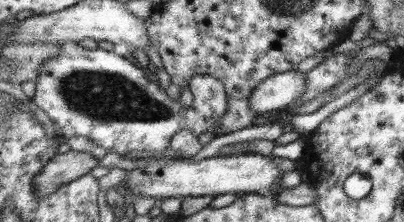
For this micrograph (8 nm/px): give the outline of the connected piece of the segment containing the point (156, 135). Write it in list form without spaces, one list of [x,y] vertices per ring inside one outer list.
[[[70,41],[58,46],[60,52],[40,64],[31,101],[50,118],[59,139],[86,137],[107,153],[126,156],[134,150],[168,149],[170,137],[180,129],[192,131],[195,137],[202,132],[211,132],[214,137],[220,135],[211,124],[226,112],[227,93],[223,82],[216,78],[194,76],[190,79],[188,86],[193,101],[182,113],[176,101],[172,101],[158,84],[150,83],[138,67],[122,56],[100,48],[87,49]]]

